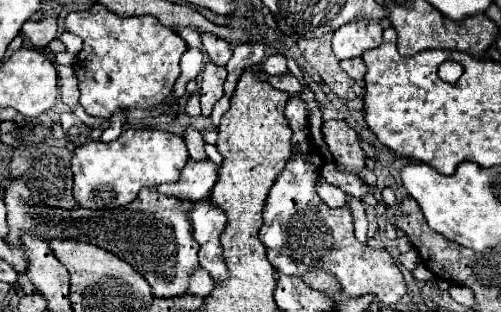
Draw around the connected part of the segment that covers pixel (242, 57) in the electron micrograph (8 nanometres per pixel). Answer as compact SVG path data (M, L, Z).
M260 42L242 44L242 46L234 48L234 54L232 54L230 62L226 64L228 78L226 78L226 84L224 84L224 94L228 98L232 96L242 70L248 68L248 66L258 66L262 62L262 58L264 58L264 44L260 44Z

